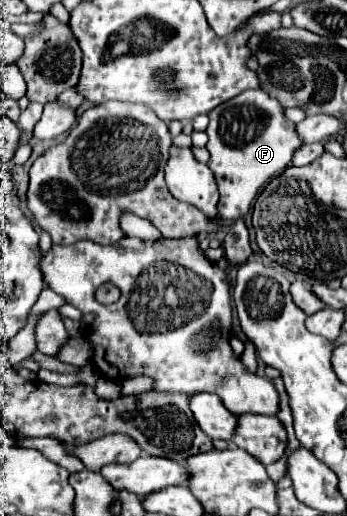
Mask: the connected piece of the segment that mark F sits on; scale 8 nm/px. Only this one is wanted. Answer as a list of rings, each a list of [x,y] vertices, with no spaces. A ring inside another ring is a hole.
[[[262,89],[244,91],[220,107],[214,107],[208,117],[210,125],[206,129],[206,149],[210,151],[208,167],[214,171],[220,189],[218,215],[222,219],[236,221],[248,213],[262,185],[268,183],[274,175],[280,175],[286,165],[292,165],[294,149],[302,145],[302,139],[298,139],[294,123],[284,117],[284,107]],[[258,121],[262,127],[258,127]]]

